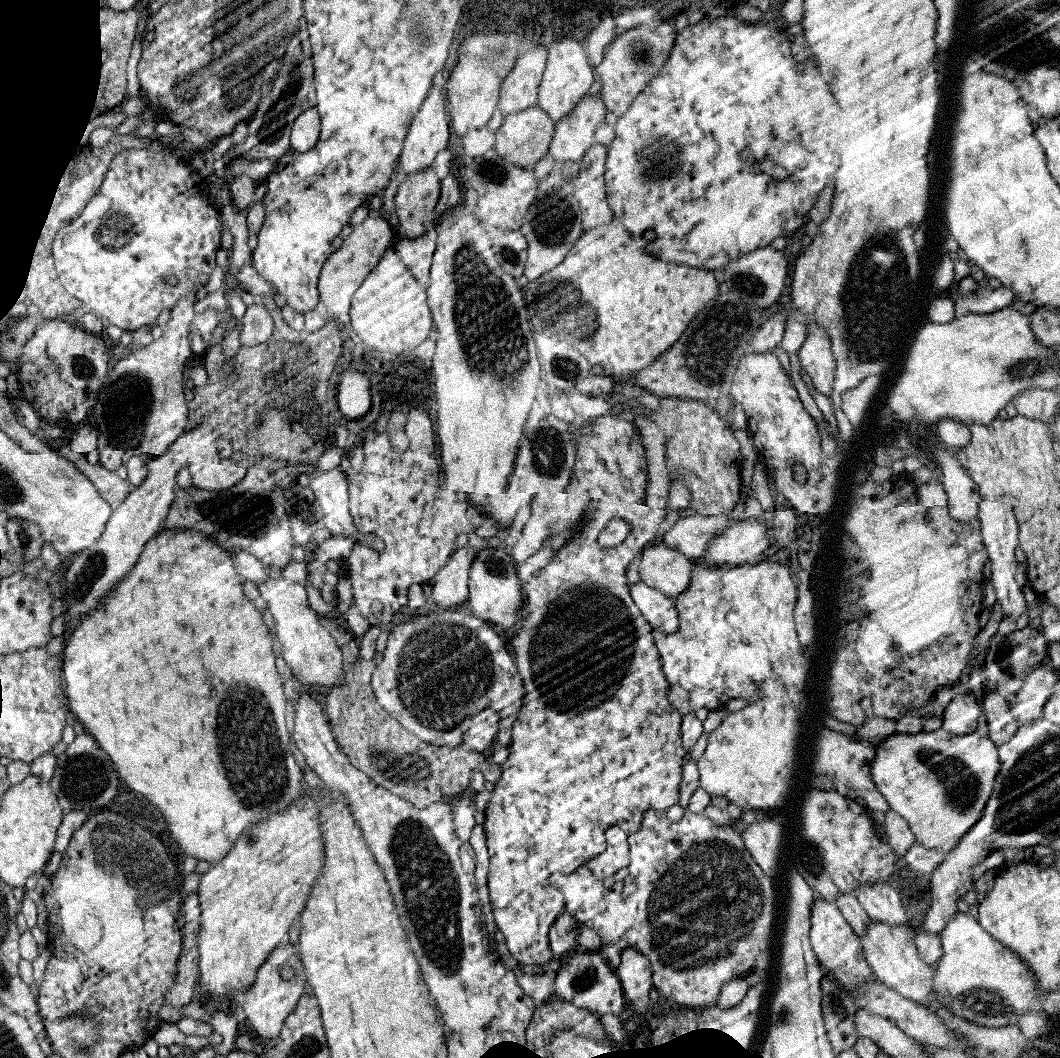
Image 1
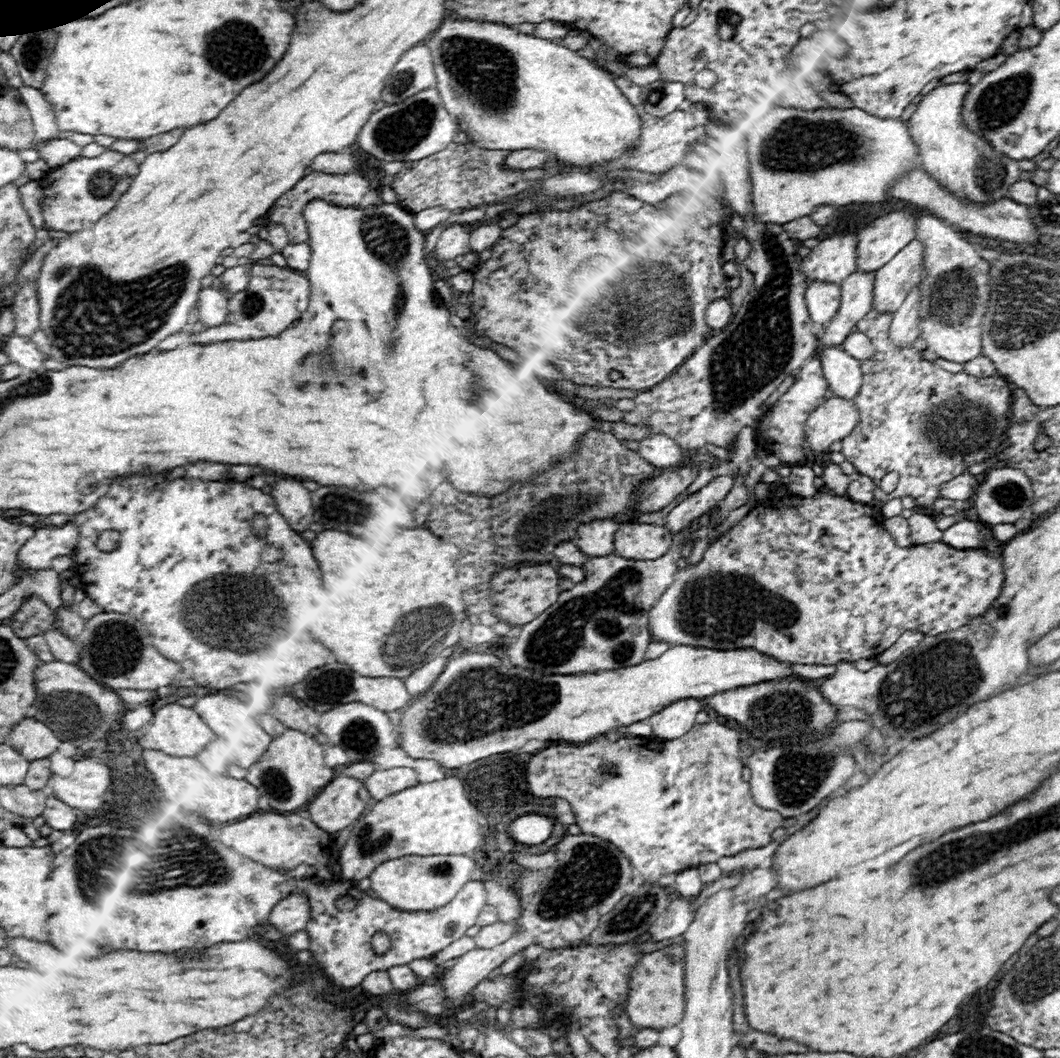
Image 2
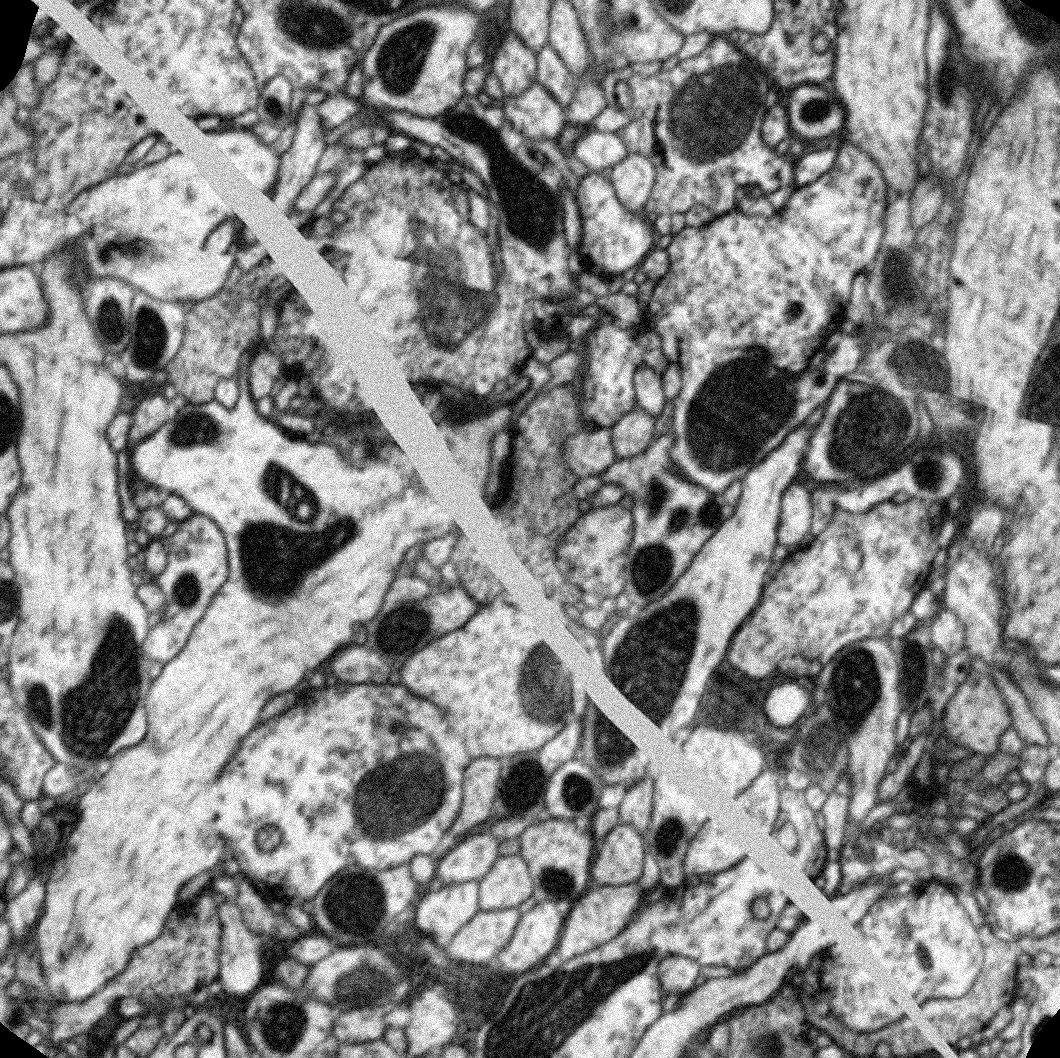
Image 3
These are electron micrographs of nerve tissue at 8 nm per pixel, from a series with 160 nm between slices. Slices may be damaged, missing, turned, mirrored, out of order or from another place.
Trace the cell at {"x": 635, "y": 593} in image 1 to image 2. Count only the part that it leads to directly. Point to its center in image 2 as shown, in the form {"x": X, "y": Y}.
{"x": 692, "y": 506}

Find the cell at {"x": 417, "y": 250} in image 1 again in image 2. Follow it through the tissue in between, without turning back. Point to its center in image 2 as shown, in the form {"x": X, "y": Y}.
{"x": 379, "y": 784}

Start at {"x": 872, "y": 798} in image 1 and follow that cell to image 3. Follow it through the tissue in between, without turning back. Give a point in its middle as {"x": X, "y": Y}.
{"x": 523, "y": 185}

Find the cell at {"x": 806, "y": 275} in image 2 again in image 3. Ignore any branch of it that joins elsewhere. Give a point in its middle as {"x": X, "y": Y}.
{"x": 514, "y": 67}

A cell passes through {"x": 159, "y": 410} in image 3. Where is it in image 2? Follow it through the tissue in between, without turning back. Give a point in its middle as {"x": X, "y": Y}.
{"x": 345, "y": 189}

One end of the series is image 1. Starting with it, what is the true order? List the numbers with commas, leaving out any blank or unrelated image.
1, 3, 2

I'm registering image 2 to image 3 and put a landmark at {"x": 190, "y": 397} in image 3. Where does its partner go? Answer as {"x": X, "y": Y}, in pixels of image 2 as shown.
{"x": 392, "y": 189}

